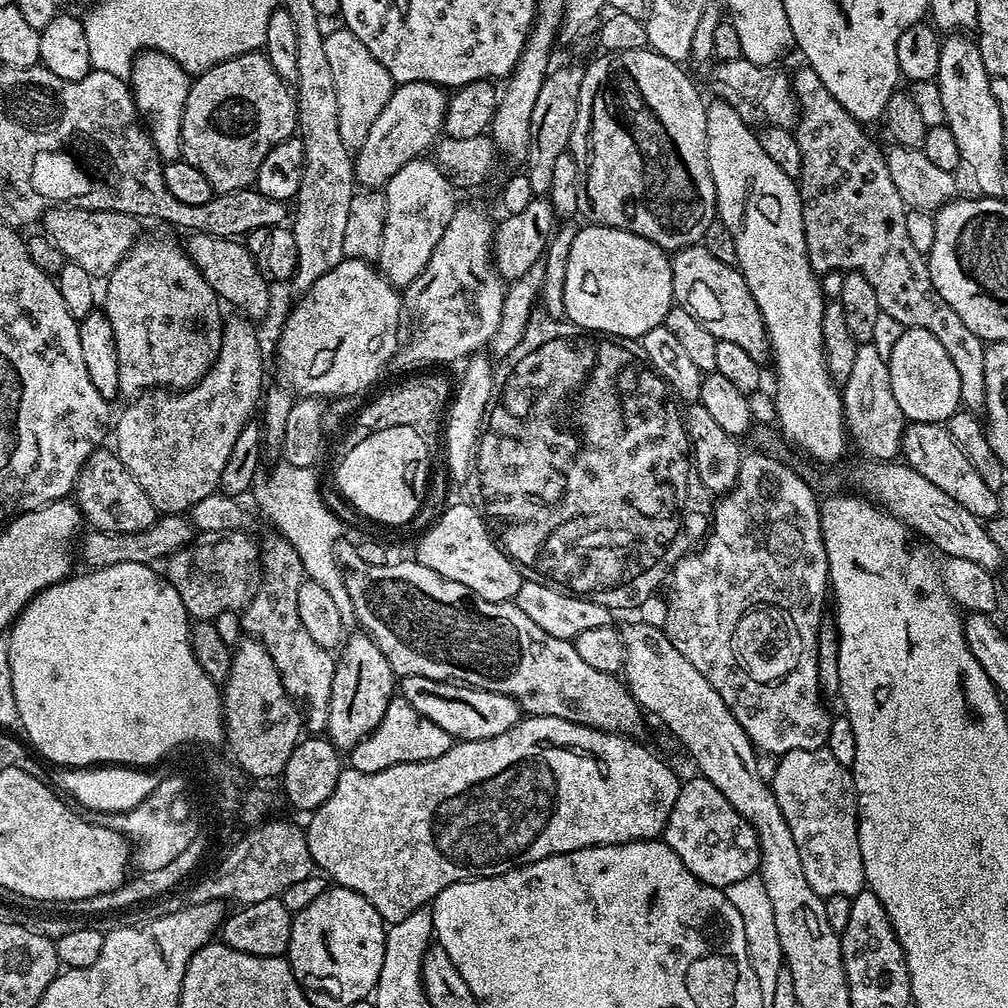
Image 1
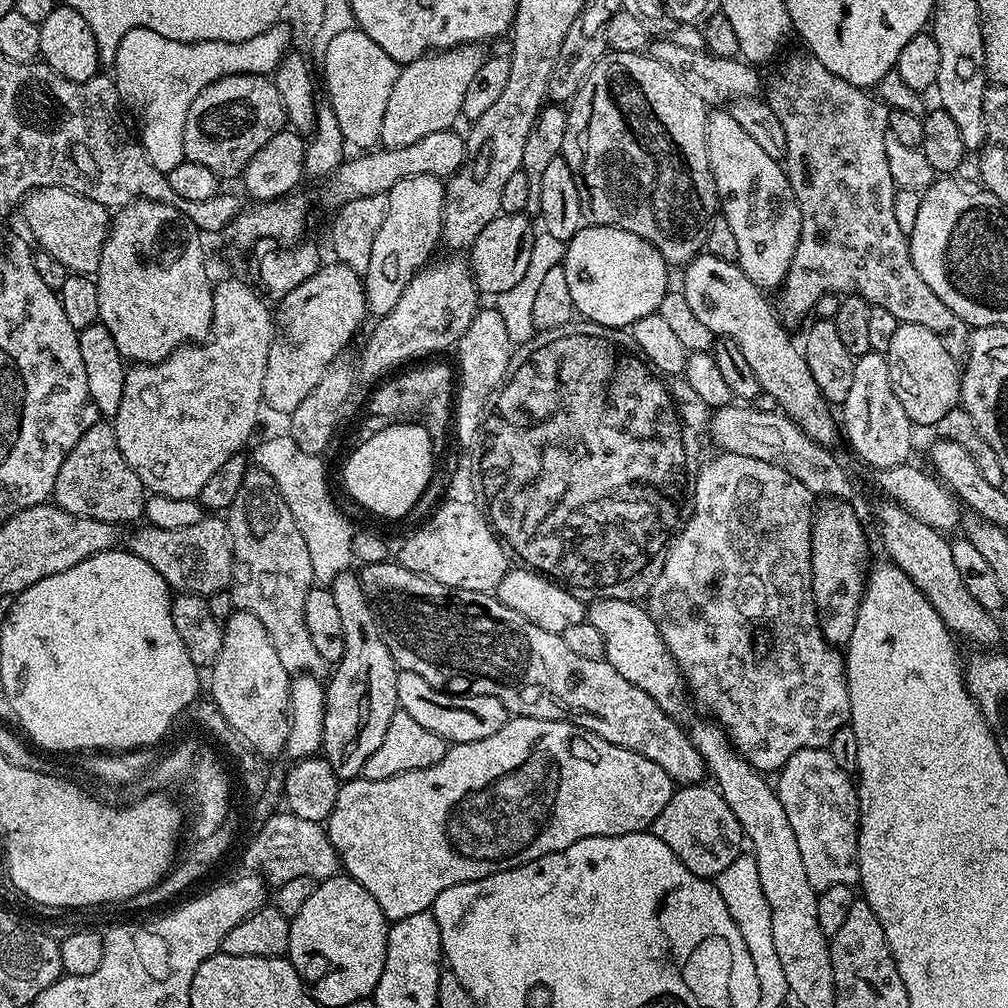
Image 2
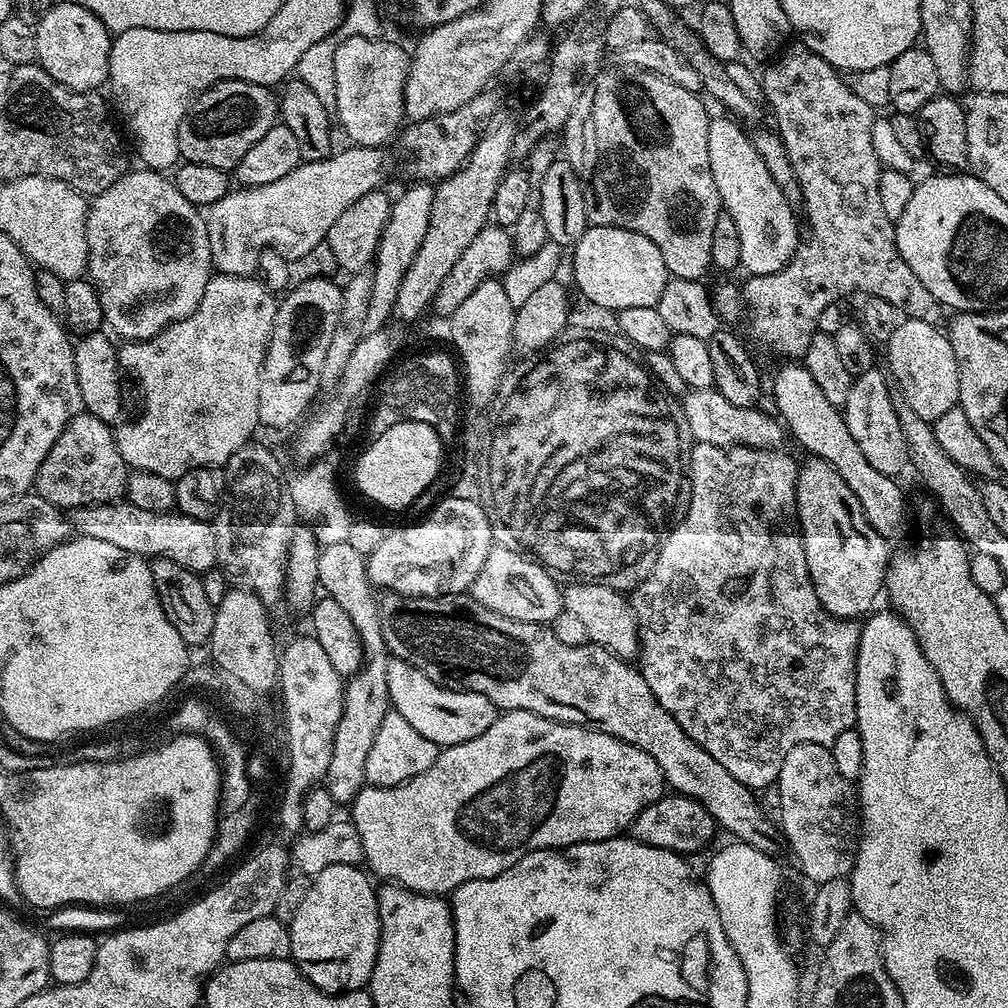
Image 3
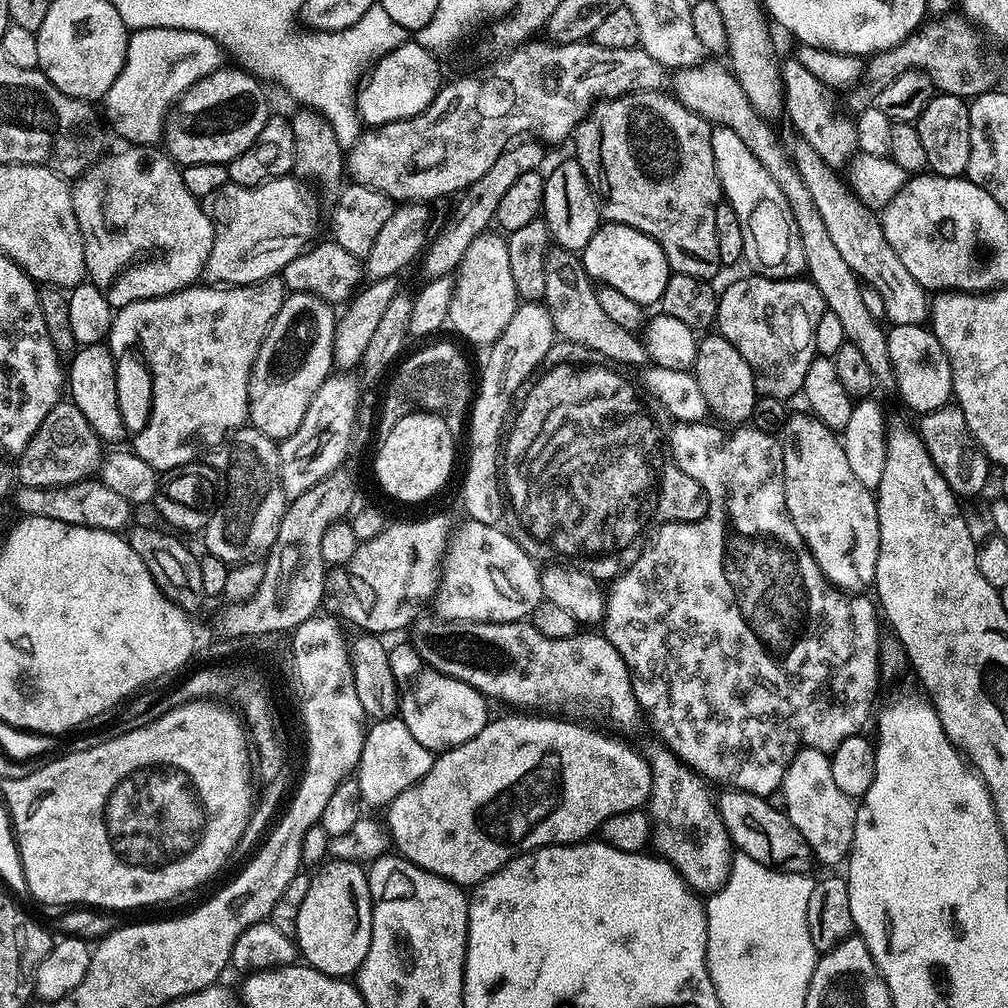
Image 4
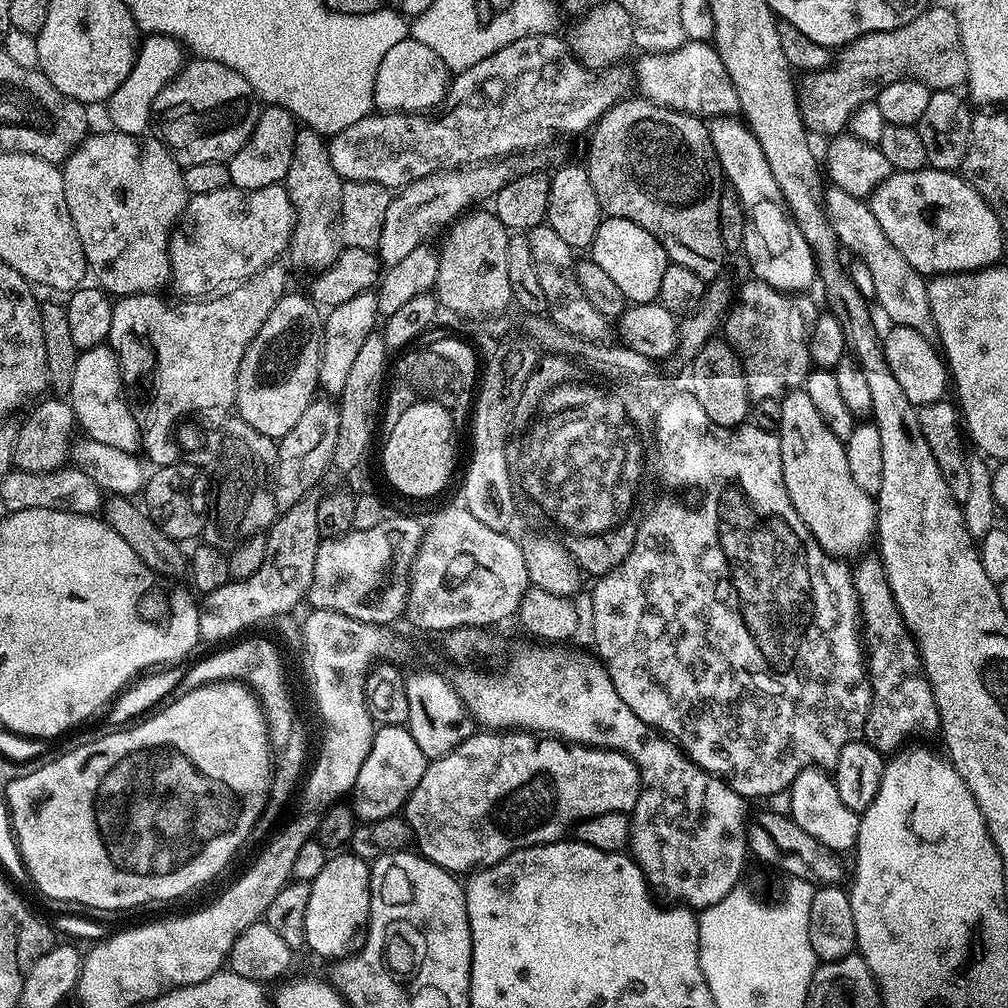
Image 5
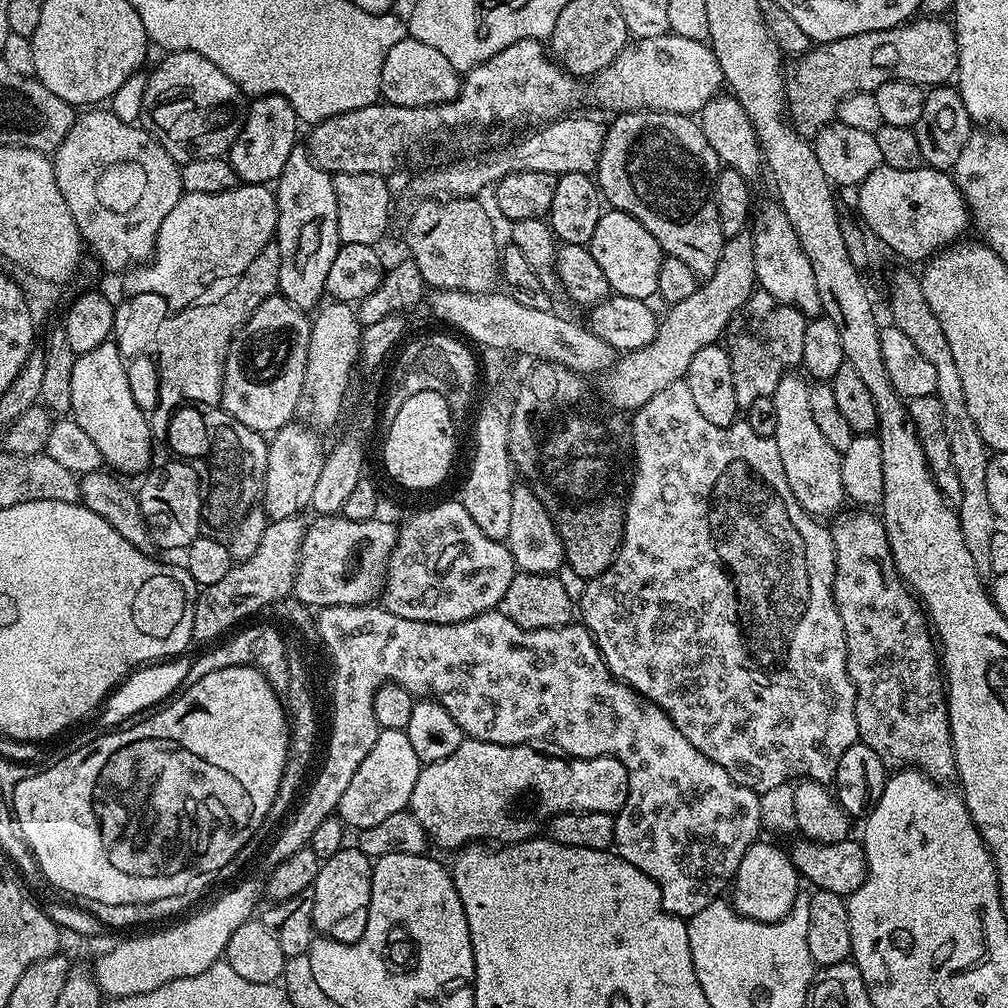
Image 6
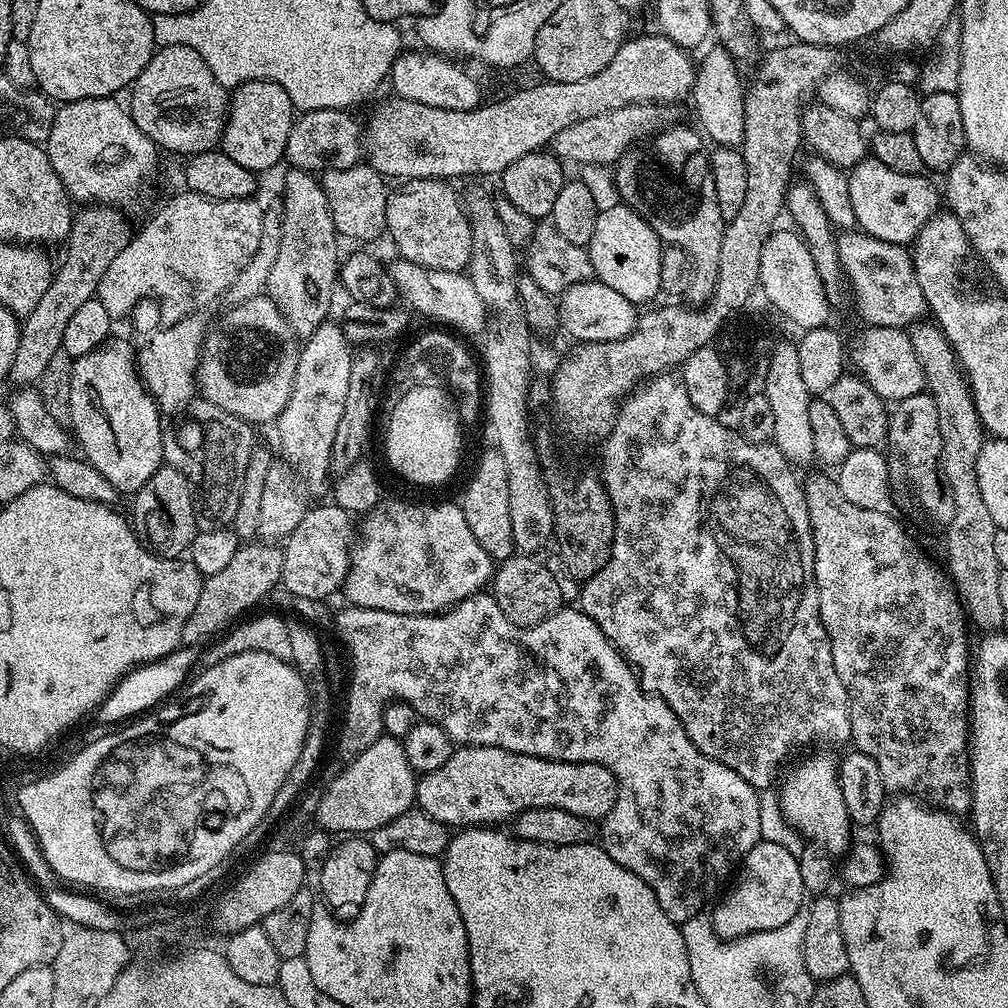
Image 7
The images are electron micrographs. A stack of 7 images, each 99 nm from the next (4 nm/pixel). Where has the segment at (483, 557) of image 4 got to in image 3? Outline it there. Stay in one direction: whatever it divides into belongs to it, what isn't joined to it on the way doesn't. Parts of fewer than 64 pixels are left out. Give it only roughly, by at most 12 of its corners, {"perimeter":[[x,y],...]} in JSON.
{"perimeter":[[493,547],[472,599],[551,625],[557,577],[523,551]]}

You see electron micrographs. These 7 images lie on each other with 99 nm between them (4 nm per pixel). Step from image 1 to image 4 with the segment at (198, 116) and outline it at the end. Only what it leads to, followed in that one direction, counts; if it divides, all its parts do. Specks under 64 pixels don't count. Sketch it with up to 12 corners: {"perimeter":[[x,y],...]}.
{"perimeter":[[221,66],[162,140],[177,165],[228,165],[270,115],[265,85]]}

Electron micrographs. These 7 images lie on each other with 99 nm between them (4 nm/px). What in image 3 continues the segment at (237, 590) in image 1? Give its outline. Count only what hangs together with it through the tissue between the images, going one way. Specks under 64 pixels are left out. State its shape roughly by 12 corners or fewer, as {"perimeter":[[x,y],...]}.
{"perimeter":[[129,502],[71,509],[79,535],[197,574],[217,567],[206,520]]}

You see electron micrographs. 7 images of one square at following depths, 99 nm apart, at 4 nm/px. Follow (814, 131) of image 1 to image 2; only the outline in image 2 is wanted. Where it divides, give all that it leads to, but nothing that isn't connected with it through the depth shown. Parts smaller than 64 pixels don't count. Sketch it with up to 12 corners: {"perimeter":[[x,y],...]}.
{"perimeter":[[807,50],[766,80],[800,211],[793,326],[861,296],[957,362],[894,218],[888,105]]}

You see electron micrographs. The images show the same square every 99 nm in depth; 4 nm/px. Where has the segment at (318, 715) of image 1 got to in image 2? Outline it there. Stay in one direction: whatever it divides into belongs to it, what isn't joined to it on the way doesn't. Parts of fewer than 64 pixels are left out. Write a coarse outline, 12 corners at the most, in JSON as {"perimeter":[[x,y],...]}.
{"perimeter":[[257,466],[226,509],[237,609],[290,674],[325,671],[306,630],[310,551]]}

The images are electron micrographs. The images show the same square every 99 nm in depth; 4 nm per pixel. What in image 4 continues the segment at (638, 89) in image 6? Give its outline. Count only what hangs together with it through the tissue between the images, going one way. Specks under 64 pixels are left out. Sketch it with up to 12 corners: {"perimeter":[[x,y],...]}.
{"perimeter":[[681,68],[674,95],[729,128],[792,211],[803,267],[858,346],[879,391],[896,392],[885,325],[834,246],[789,149],[735,71]]}

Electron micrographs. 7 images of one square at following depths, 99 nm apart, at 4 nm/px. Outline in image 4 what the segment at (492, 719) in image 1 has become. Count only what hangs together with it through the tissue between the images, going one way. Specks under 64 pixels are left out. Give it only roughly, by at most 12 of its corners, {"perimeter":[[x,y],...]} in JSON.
{"perimeter":[[388,648],[399,719],[433,754],[488,724],[474,686]]}

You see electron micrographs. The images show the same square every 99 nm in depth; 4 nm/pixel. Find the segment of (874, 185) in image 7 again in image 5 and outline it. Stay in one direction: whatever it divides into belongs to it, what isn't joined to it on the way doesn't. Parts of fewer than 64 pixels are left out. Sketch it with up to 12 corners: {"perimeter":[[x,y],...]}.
{"perimeter":[[893,171],[870,205],[925,278],[1003,261],[963,175]]}

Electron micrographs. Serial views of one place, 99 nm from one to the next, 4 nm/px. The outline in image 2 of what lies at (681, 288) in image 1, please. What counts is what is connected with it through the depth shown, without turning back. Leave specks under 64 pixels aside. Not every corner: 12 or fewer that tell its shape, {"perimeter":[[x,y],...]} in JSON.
{"perimeter":[[739,263],[683,269],[690,310],[738,342],[760,391],[810,439],[840,426],[765,289]]}

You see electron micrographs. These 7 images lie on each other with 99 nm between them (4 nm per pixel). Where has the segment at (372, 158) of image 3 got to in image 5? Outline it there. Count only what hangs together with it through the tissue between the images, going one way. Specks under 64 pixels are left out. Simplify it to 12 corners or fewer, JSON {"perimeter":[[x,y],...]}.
{"perimeter":[[283,183],[189,199],[171,279],[207,298],[279,261],[296,212]]}

